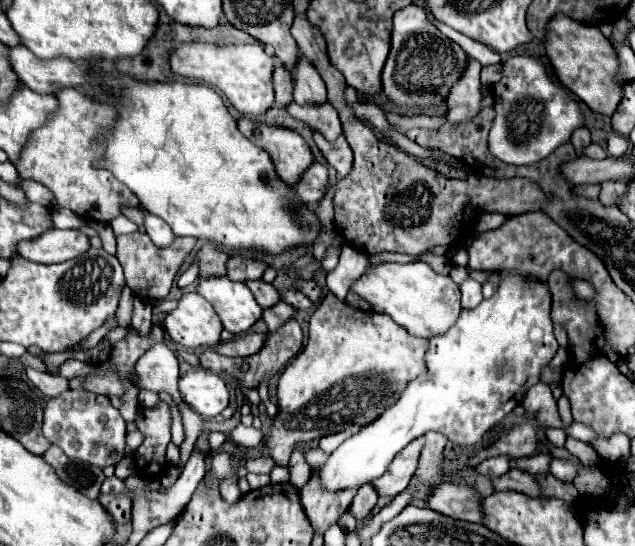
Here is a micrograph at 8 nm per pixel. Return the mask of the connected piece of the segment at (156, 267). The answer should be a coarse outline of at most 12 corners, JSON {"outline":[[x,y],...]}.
{"outline":[[146,233],[116,237],[126,285],[166,299],[194,237],[158,249]]}

